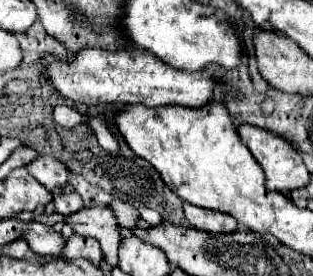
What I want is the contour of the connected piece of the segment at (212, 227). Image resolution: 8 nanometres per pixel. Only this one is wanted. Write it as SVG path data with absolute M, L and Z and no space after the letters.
M183 203L183 213L191 227L205 229L209 233L233 233L237 231L237 221L229 213L219 213L213 209L199 209L195 205Z

